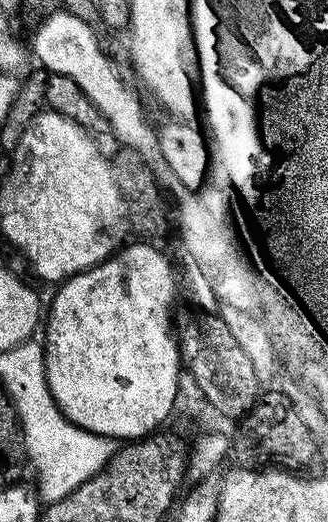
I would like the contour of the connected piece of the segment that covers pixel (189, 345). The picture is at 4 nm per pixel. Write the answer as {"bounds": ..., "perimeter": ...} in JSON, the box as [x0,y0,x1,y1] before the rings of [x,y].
{"bounds":[175,312,263,420],"perimeter":[[[213,312],[194,313],[181,314],[178,318],[176,315],[175,318],[175,341],[184,369],[199,383],[208,405],[213,405],[225,418],[240,420],[252,410],[263,394],[254,365],[221,317]]]}

